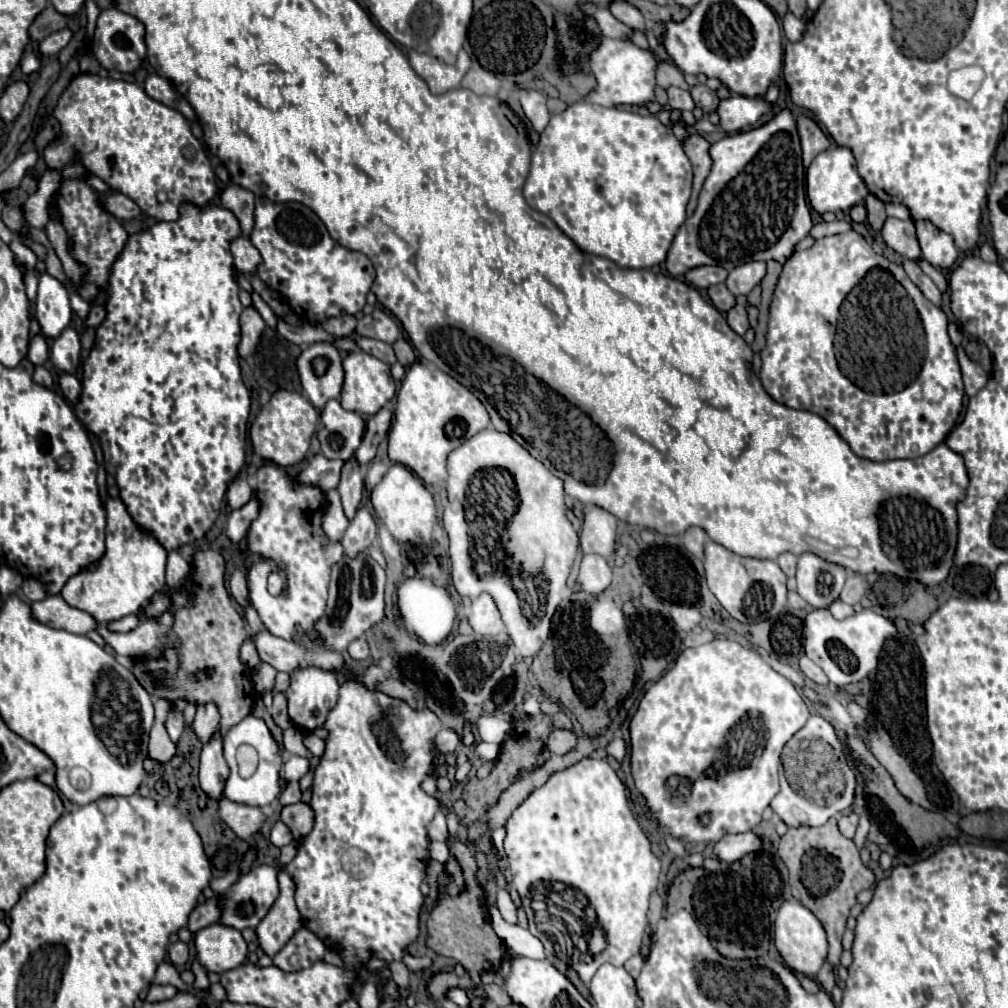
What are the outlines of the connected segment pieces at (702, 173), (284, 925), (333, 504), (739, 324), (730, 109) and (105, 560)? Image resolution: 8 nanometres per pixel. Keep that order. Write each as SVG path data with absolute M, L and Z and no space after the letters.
M689 134L681 142L681 146L693 164L693 194L691 194L691 200L687 204L687 216L691 216L695 206L697 206L697 196L701 192L701 186L703 186L705 178L709 176L709 170L711 170L711 156L709 156L711 144L699 134Z
M279 870L279 890L281 890L281 894L279 894L277 902L271 906L269 914L255 928L261 950L271 958L303 926L301 914L295 906L295 886L293 886L293 880L287 874L287 870Z
M329 490L325 494L325 500L327 500L327 510L325 510L323 522L321 522L325 538L327 538L327 542L341 542L341 538L349 526L349 520L341 510L341 500L339 500L337 490Z
M737 297L735 306L727 312L727 322L729 326L737 332L737 334L745 334L747 328L750 328L749 320L747 320L747 298Z
M729 96L719 102L719 126L725 132L739 132L747 126L755 124L771 106L763 102L763 98L745 98L745 96Z
M119 498L107 500L107 530L105 530L105 554L95 562L93 568L83 568L71 576L61 588L61 598L95 618L99 624L119 620L129 614L137 614L141 606L159 590L165 588L165 548L151 536L143 534L137 524L129 518Z

